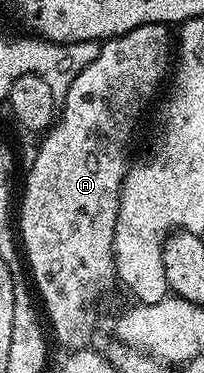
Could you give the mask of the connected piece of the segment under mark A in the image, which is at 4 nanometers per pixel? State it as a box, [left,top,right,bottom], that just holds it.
[19,24,171,350]

